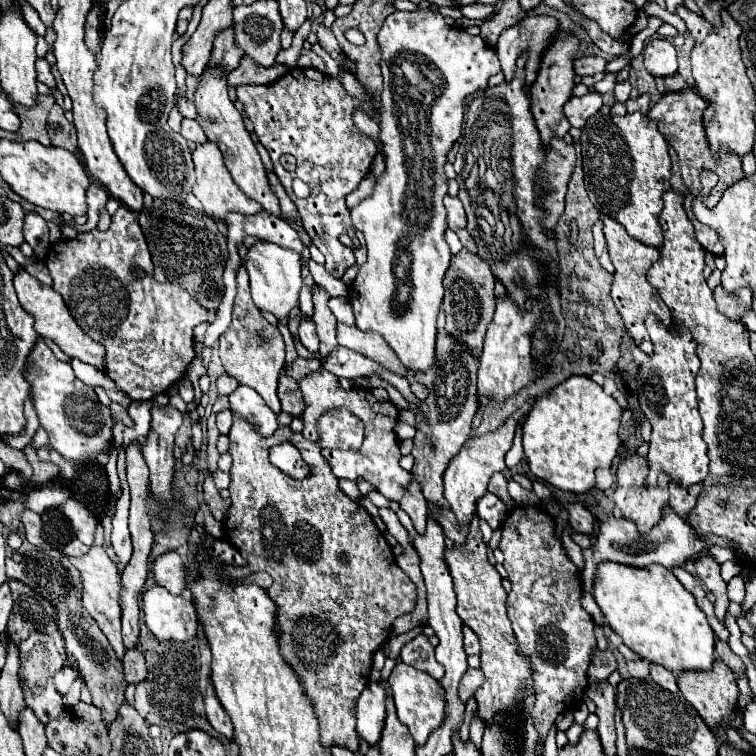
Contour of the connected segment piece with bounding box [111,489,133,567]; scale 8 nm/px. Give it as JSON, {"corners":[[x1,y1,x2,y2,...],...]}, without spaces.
{"corners":[[123,489,123,495,117,499,117,519,113,519,113,533,111,533,113,549,119,557,121,567,127,565,127,561,131,559,131,553,133,553,131,535,127,529,127,511,129,511,129,491]]}

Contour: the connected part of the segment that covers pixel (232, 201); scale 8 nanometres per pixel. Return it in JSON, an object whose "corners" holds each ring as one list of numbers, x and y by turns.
{"corners":[[205,143,199,145,193,151,193,163,195,163,195,173,197,173,197,183,193,187,193,195,201,201,203,211,221,223,227,223,225,217,229,213,241,213,241,215,253,215,255,211,259,211,257,203,253,203,253,199,249,199,247,195,241,195,241,191,237,191,237,185,233,183,225,163,223,163,223,155,219,151,219,147,215,143]]}

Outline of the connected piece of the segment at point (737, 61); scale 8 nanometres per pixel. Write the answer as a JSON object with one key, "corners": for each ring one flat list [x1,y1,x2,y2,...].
{"corners":[[679,7,677,15,685,21,689,33,695,39,691,65,693,77,697,81,697,93,709,103,703,111,703,127,713,159,719,159,719,151,725,147,739,157,749,155,755,145,755,91,741,61,739,23,727,11,721,13,721,29,713,27,709,21,695,15,687,7]]}

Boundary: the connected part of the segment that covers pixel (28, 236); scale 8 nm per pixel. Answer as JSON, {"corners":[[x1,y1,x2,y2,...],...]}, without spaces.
{"corners":[[29,211,25,215,25,241,33,247,33,251,37,253,37,259,41,259,47,249,49,249,49,227,47,227,47,221,35,213,35,211]]}

